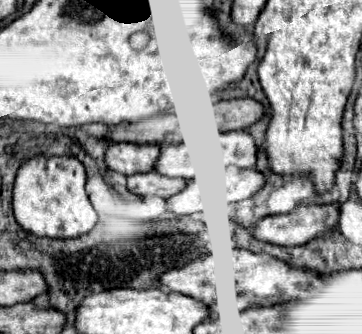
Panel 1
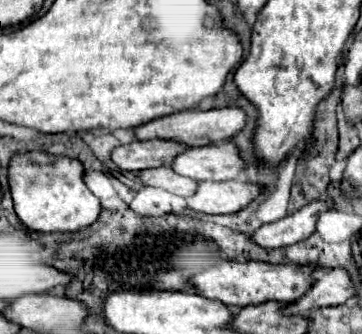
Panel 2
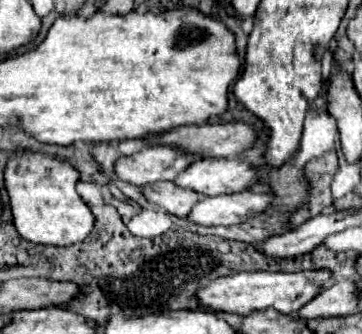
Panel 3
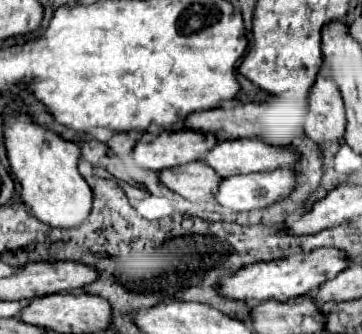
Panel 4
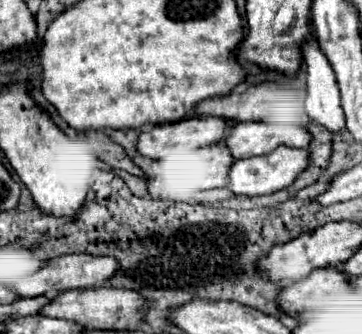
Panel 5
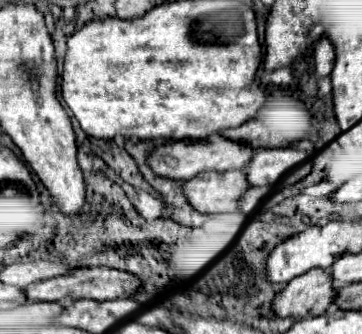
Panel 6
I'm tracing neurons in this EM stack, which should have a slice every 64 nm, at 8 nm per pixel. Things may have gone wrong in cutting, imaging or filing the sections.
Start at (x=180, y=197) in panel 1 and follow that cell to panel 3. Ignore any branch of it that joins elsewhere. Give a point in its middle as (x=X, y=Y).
(x=221, y=211)

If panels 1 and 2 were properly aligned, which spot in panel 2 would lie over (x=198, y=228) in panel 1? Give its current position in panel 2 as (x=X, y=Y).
(x=205, y=231)

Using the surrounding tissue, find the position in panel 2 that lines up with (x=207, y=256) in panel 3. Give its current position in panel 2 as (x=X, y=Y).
(x=215, y=243)

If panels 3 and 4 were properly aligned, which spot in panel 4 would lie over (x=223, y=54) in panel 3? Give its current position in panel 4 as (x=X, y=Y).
(x=227, y=34)

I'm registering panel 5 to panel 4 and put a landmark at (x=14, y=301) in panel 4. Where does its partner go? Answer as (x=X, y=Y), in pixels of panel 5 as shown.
(x=23, y=298)

